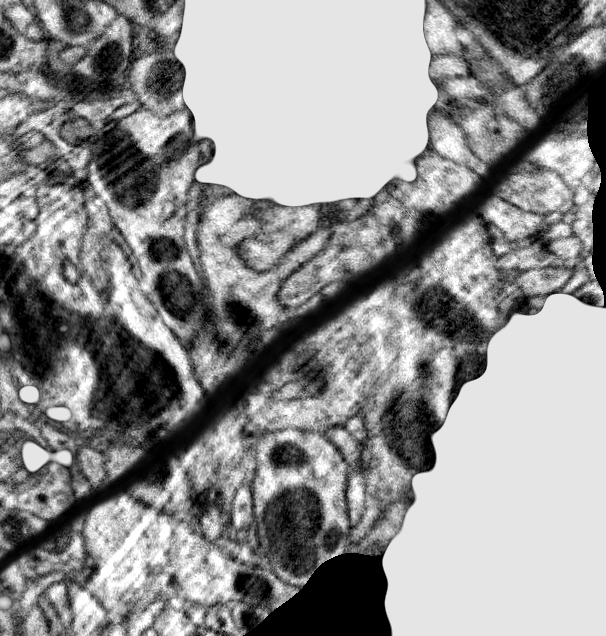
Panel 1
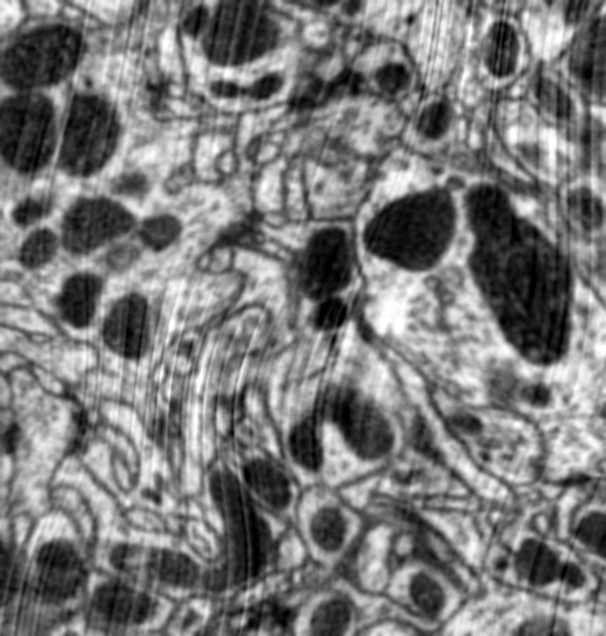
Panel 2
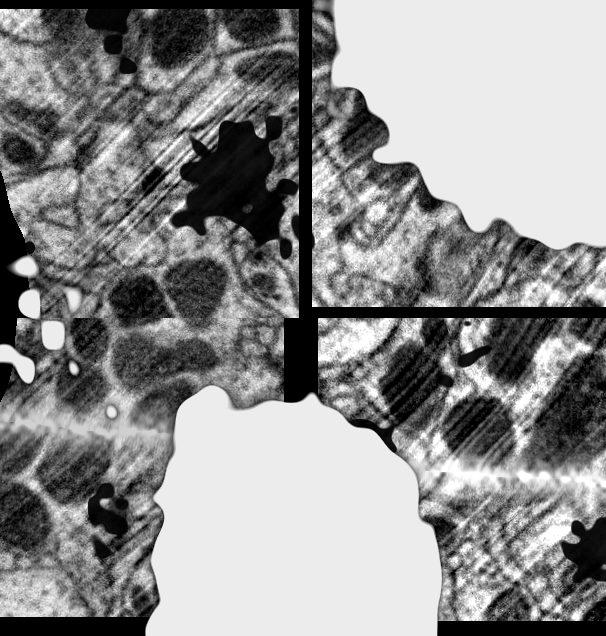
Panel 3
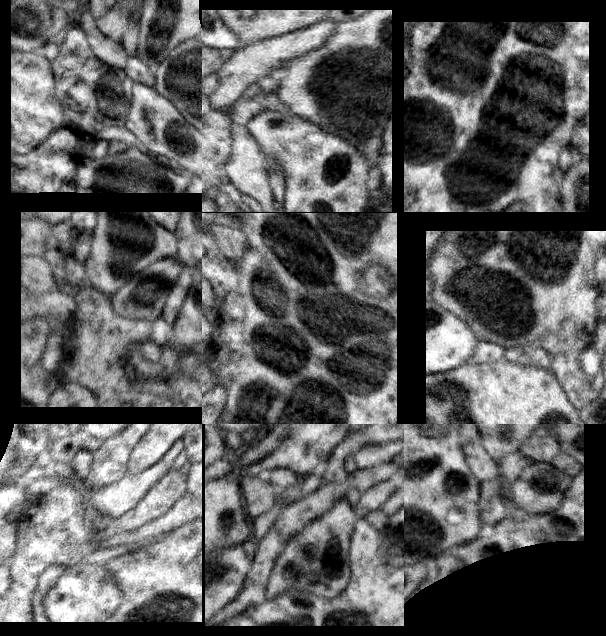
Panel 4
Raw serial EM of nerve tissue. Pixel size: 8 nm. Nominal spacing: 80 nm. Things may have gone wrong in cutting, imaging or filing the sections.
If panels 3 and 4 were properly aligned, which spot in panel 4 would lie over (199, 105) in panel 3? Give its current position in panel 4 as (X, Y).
(146, 448)

